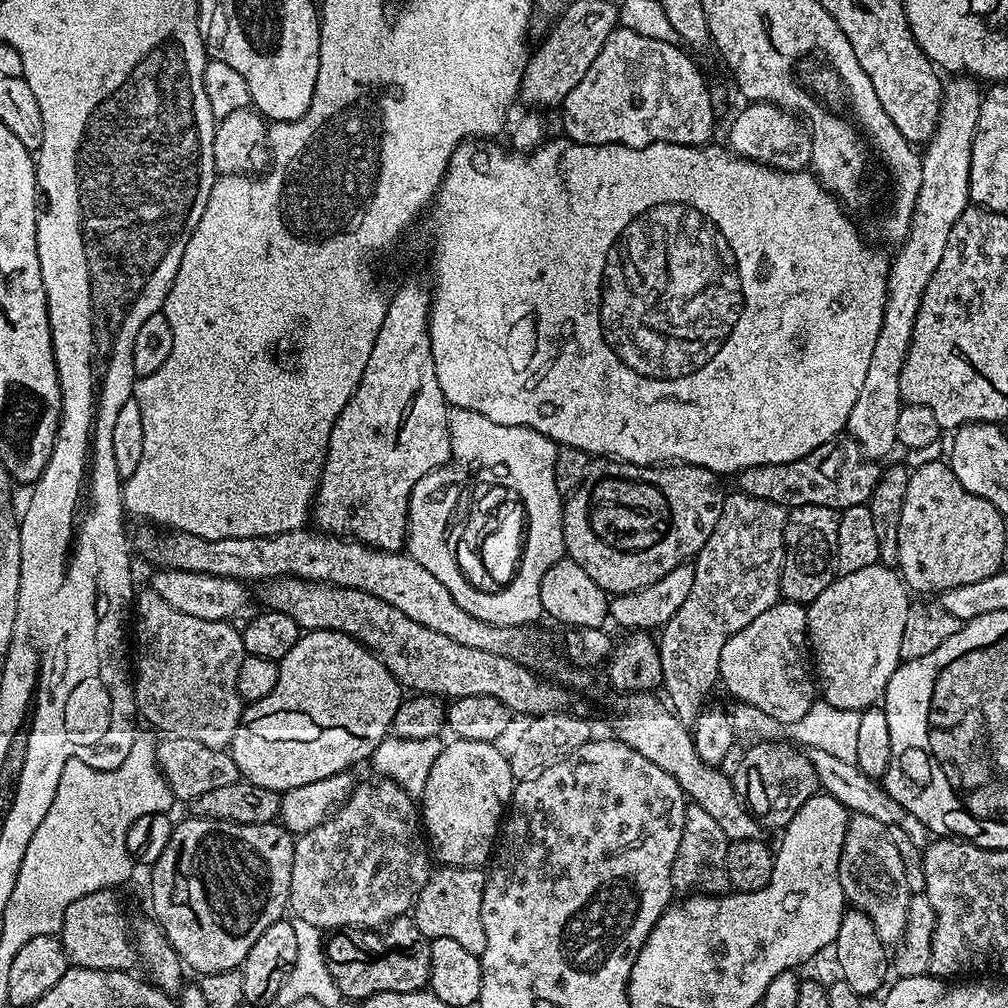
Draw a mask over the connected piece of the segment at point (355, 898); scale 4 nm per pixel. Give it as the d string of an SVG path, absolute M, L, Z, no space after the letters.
M392 778L384 779L388 780L376 780L373 784L357 783L346 803L340 805L327 820L314 826L314 830L299 833L295 837L294 870L290 870L290 898L288 899L288 907L295 919L310 922L310 926L321 930L327 930L327 928L332 928L328 930L379 930L384 925L392 923L396 917L413 911L418 894L422 890L422 886L426 886L428 877L434 868L433 861L430 859L430 845L422 827L422 812L417 801L416 804L412 801L412 796L403 788L403 786L405 787L403 783L395 784Z

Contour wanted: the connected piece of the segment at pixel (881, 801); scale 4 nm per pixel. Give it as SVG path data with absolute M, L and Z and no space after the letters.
M813 747L807 749L806 755L811 765L814 766L815 773L818 774L820 786L825 795L834 797L851 813L866 814L882 822L883 825L906 830L906 835L916 844L924 846L929 843L930 833L926 825L918 818L914 818L914 814L910 814L900 802L895 802L894 798L890 798L888 792L873 777L861 771L856 764L842 762L834 754Z

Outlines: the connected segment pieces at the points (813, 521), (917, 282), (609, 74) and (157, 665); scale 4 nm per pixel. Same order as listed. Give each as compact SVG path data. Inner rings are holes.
M798 506L788 512L784 531L784 565L780 594L788 602L811 602L836 579L840 512L826 506Z
M956 74L949 80L952 81L947 81L944 84L944 96L940 100L940 113L938 114L936 129L922 148L922 155L920 156L922 186L918 186L918 198L914 206L908 237L899 245L898 251L900 253L897 254L896 260L894 256L890 264L888 301L886 302L886 310L882 314L882 330L878 330L878 338L870 357L870 367L866 370L866 379L863 382L861 392L858 393L858 402L854 402L854 410L850 410L850 418L846 429L847 435L855 438L858 446L864 451L864 455L869 460L877 462L883 461L883 456L890 455L892 448L897 447L898 414L902 407L900 375L902 374L902 366L906 360L908 347L912 341L912 330L922 294L926 292L926 286L930 284L930 278L934 276L934 270L938 268L938 262L942 262L942 254L946 254L946 246L950 238L950 230L954 230L954 222L958 222L961 214L970 207L968 198L970 194L970 154L972 153L972 143L978 126L982 88L973 77L967 74Z
M617 26L608 38L605 45L594 59L590 68L583 75L582 80L571 90L564 99L562 111L564 111L564 132L563 135L569 140L579 144L621 144L631 148L650 146L658 142L670 142L671 144L685 144L686 146L703 146L713 139L712 131L716 128L716 112L712 109L712 96L708 93L708 84L700 73L695 62L683 52L685 49L679 43L671 40L659 40L658 38L642 38L642 34L634 34L634 30Z
M145 590L139 596L140 593L134 600L134 687L137 713L141 717L145 716L157 733L164 732L160 734L169 737L194 738L194 742L202 742L202 746L227 749L246 707L245 701L238 694L238 666L242 666L246 655L242 632L228 620L207 621L184 614L154 591Z

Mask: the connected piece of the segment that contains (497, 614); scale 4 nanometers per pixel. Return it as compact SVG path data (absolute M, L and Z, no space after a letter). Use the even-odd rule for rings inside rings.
M449 407L448 433L452 436L452 456L473 460L500 460L480 472L488 476L492 472L492 488L484 488L484 492L496 492L500 496L500 508L508 512L508 516L530 516L530 538L527 539L526 555L523 557L523 571L519 579L511 584L507 591L497 595L479 595L468 588L458 571L456 560L460 548L452 544L453 556L444 552L444 512L452 508L452 500L428 500L428 480L425 476L417 482L410 494L408 507L408 539L407 555L413 556L450 594L454 594L454 602L466 610L474 618L482 618L482 622L490 622L505 628L506 626L532 626L536 619L544 616L542 606L542 580L546 570L554 566L554 562L565 559L564 550L564 500L555 481L555 460L558 445L549 436L538 434L533 428L522 426L502 426L498 422L490 422L490 418L482 418L474 410Z

